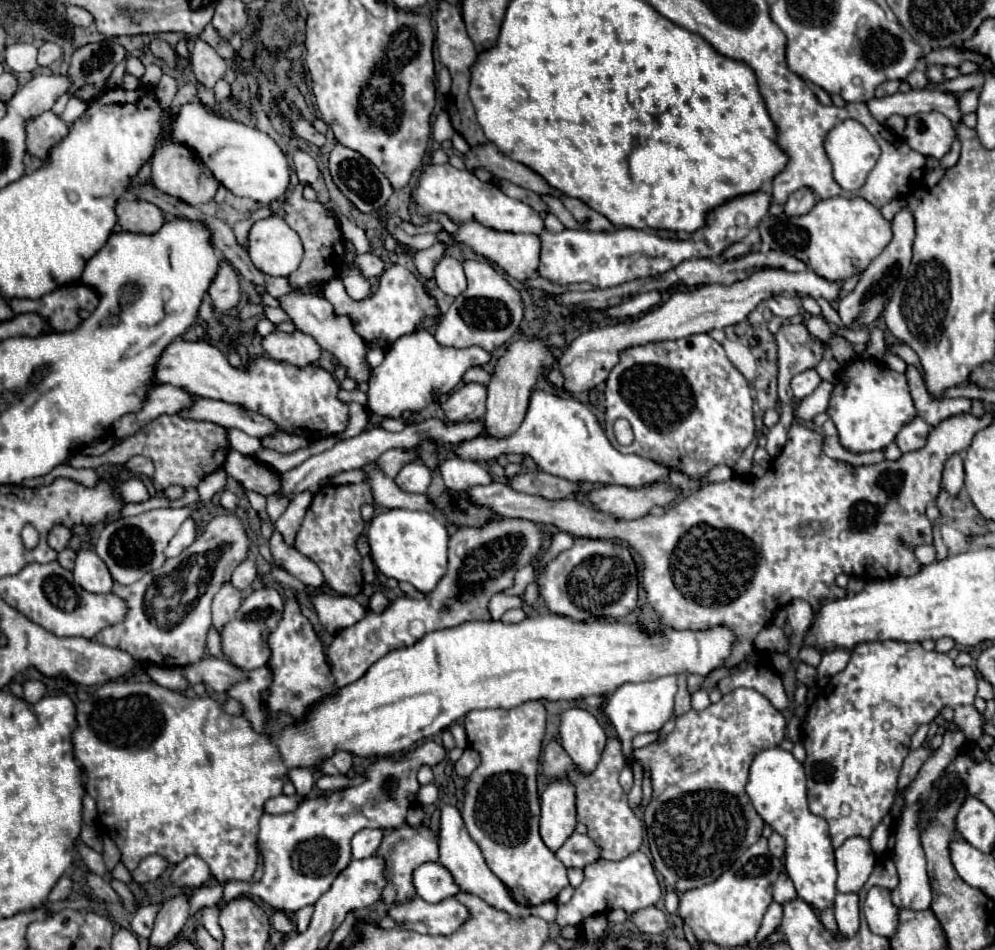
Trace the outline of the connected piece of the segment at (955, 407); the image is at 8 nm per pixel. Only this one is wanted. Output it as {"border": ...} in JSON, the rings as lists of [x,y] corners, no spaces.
{"border":[[[912,364],[907,367],[906,378],[910,382],[910,394],[912,394],[914,406],[918,410],[918,416],[924,418],[926,422],[930,422],[930,426],[936,426],[938,422],[946,420],[948,416],[970,410],[970,404],[972,404],[970,398],[946,398],[946,400],[930,398],[918,368]]]}

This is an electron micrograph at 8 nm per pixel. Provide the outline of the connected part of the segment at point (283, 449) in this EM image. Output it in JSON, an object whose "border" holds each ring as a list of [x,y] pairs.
{"border":[[[288,432],[268,434],[268,436],[260,438],[260,442],[262,442],[264,448],[276,450],[280,454],[290,454],[290,452],[296,452],[300,448],[310,448],[310,442],[306,438],[296,436],[296,434],[288,434]]]}

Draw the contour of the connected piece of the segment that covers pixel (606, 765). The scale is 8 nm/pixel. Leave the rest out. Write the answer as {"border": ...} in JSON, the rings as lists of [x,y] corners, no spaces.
{"border":[[[552,740],[544,748],[544,774],[548,778],[562,778],[570,780],[576,786],[576,808],[578,808],[578,822],[582,822],[588,828],[588,836],[596,842],[600,848],[602,858],[606,860],[622,860],[634,852],[640,850],[643,844],[644,827],[642,820],[634,814],[634,810],[628,806],[628,798],[618,784],[618,776],[622,768],[626,766],[620,740],[608,740],[602,760],[598,768],[592,772],[592,776],[582,776],[578,770],[574,770],[574,764],[570,762],[570,756],[562,750],[558,740]]]}

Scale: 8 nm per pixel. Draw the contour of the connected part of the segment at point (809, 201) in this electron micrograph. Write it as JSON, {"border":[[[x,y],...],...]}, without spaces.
{"border":[[[800,188],[794,194],[790,194],[786,206],[784,206],[784,214],[790,216],[800,216],[812,210],[812,206],[816,204],[816,194],[812,188]]]}

